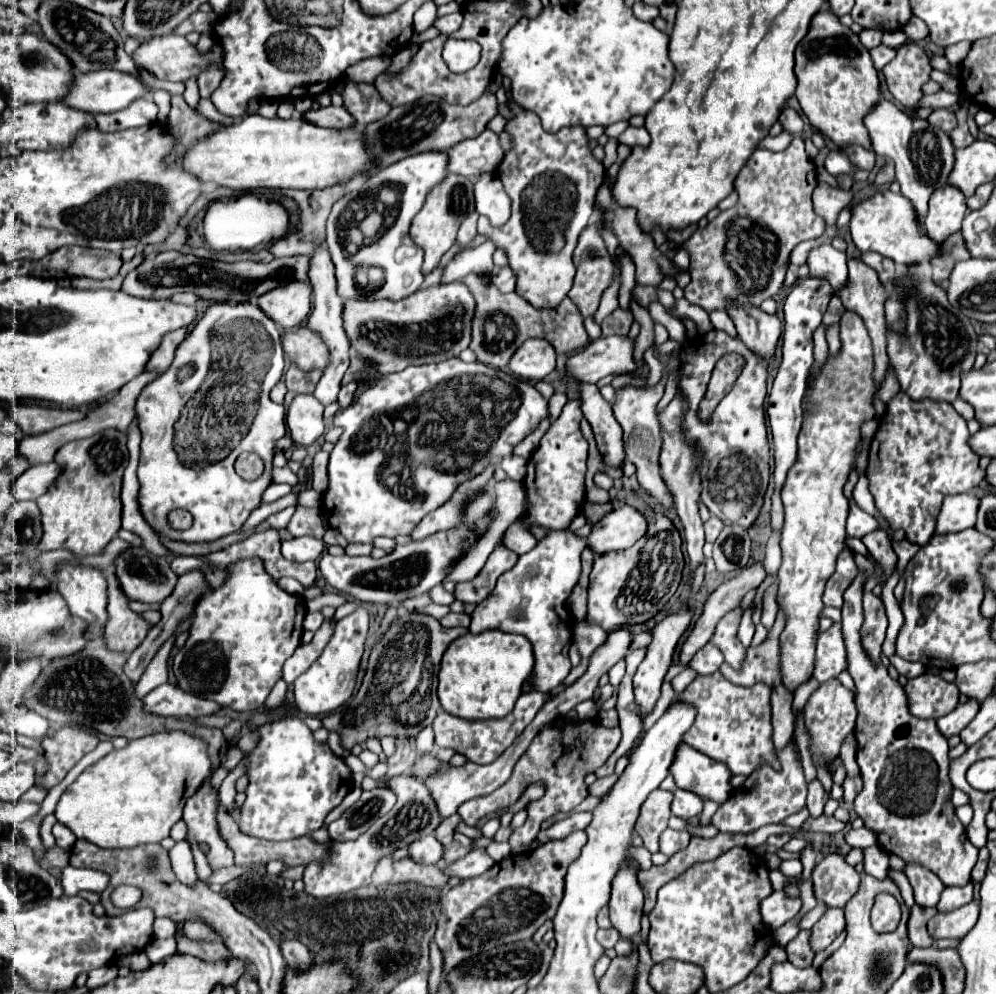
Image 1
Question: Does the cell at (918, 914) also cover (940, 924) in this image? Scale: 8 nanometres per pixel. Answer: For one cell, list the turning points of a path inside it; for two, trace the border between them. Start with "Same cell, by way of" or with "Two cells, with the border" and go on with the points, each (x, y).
Two cells, with the border (935, 940), (928, 934), (927, 923), (930, 921), (930, 918), (933, 918), (937, 914), (937, 912)

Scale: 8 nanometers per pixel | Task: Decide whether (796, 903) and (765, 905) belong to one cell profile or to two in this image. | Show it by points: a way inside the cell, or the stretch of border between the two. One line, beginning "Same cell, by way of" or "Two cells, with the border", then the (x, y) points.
Same cell, by way of (786, 915), (766, 911)

